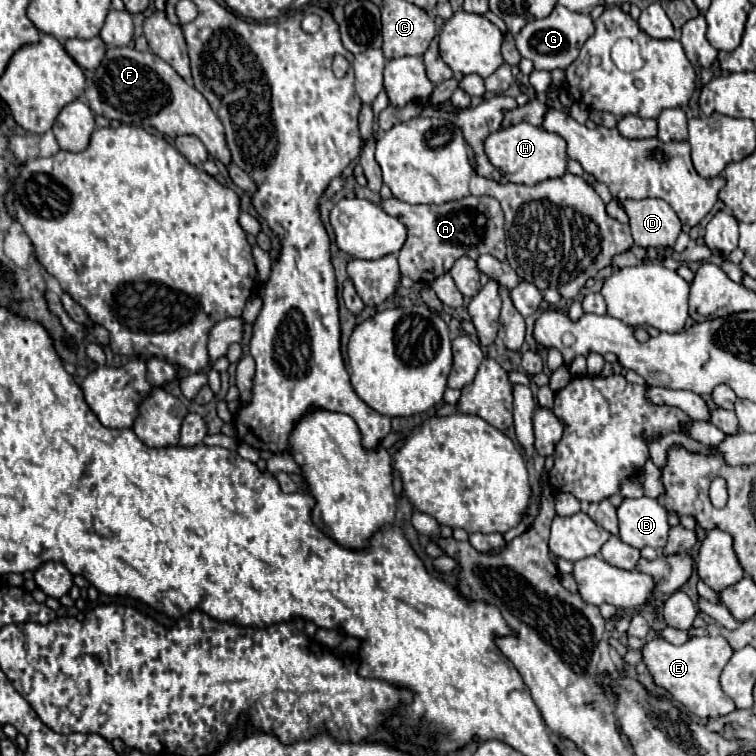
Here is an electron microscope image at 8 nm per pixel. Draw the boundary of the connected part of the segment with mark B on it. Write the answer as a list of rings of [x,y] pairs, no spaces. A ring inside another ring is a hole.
[[[626,498],[622,506],[618,508],[618,522],[620,522],[620,534],[618,538],[626,544],[642,550],[644,546],[662,550],[666,546],[668,538],[668,512],[666,508],[650,498]]]

